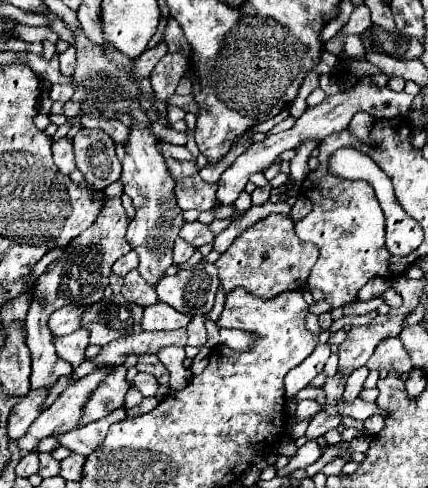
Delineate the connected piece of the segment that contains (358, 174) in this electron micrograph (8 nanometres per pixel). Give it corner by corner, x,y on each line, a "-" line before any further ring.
340,148
332,154
328,174
348,180
366,180
382,206
382,210
402,210
392,194
392,180
374,164
374,160
356,150
356,148

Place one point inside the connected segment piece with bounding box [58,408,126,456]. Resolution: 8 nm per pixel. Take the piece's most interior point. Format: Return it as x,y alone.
85,440

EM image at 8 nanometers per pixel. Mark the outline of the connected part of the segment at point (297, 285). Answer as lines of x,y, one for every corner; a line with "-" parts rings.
270,214
266,220
260,220
258,224
250,226
246,232
242,232
236,242
218,258
216,268
218,268
218,276
220,276
220,286
224,290
224,294
232,292
234,288
244,288
250,294
256,294
258,298
266,300
266,298
276,298
282,292
288,290
302,290
308,274
312,270
312,266
318,260
318,248
312,244
302,242
296,232
294,232
294,222
286,216
286,214

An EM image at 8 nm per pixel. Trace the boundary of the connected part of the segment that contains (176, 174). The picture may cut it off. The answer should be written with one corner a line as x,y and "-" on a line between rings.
168,158
168,170
176,180
176,200
182,210
212,210
216,204
216,184
200,178
194,162
180,162

